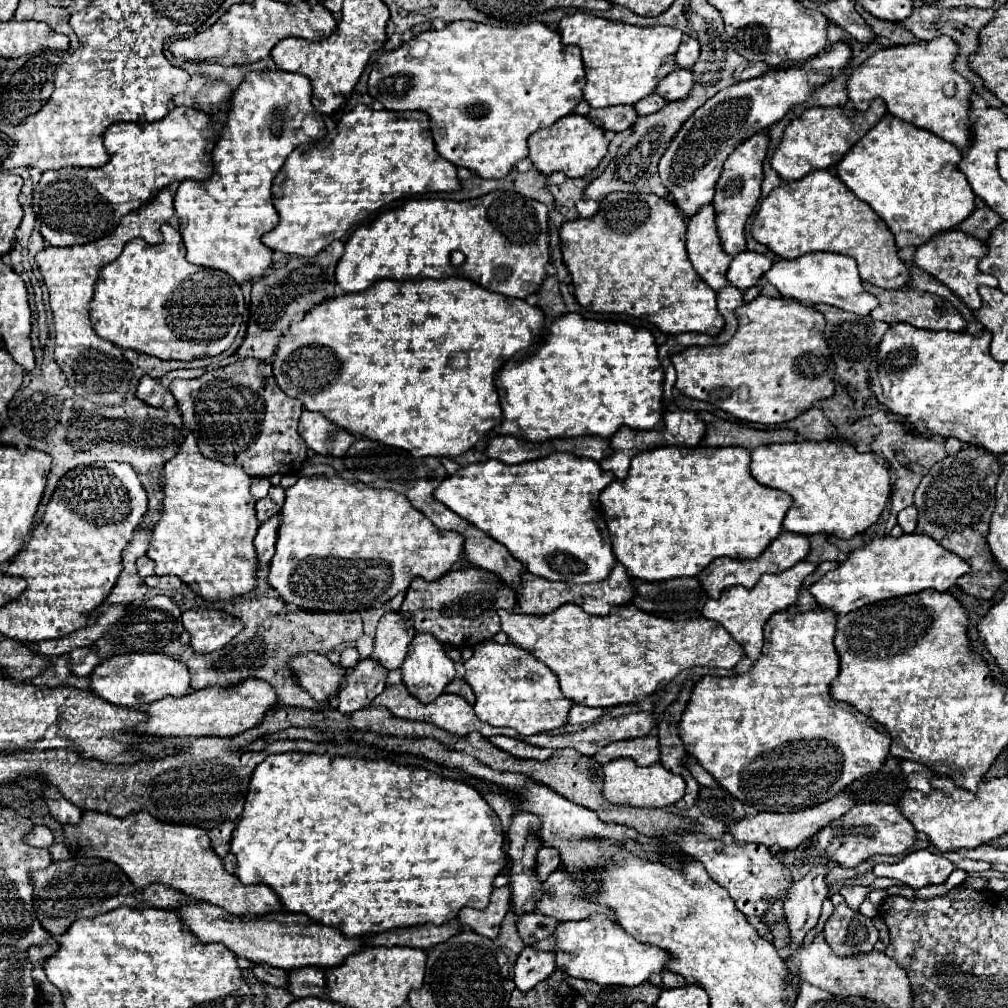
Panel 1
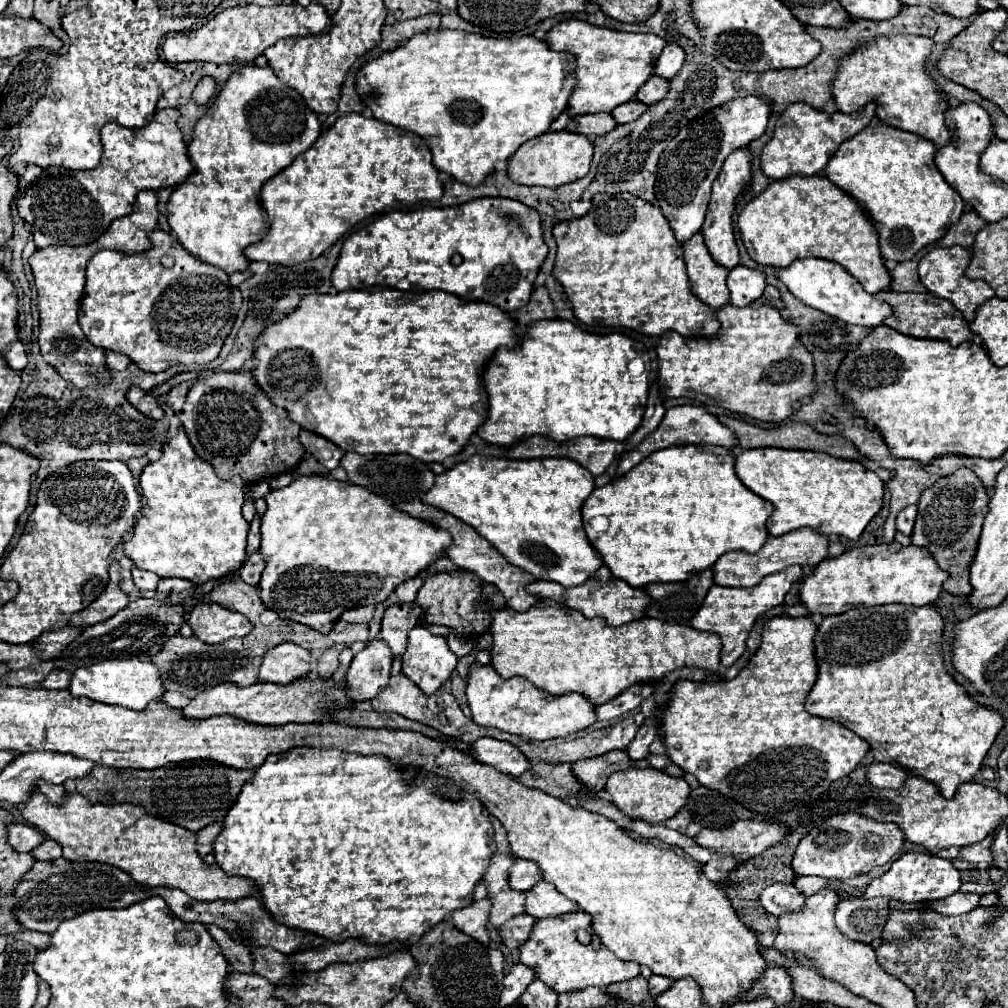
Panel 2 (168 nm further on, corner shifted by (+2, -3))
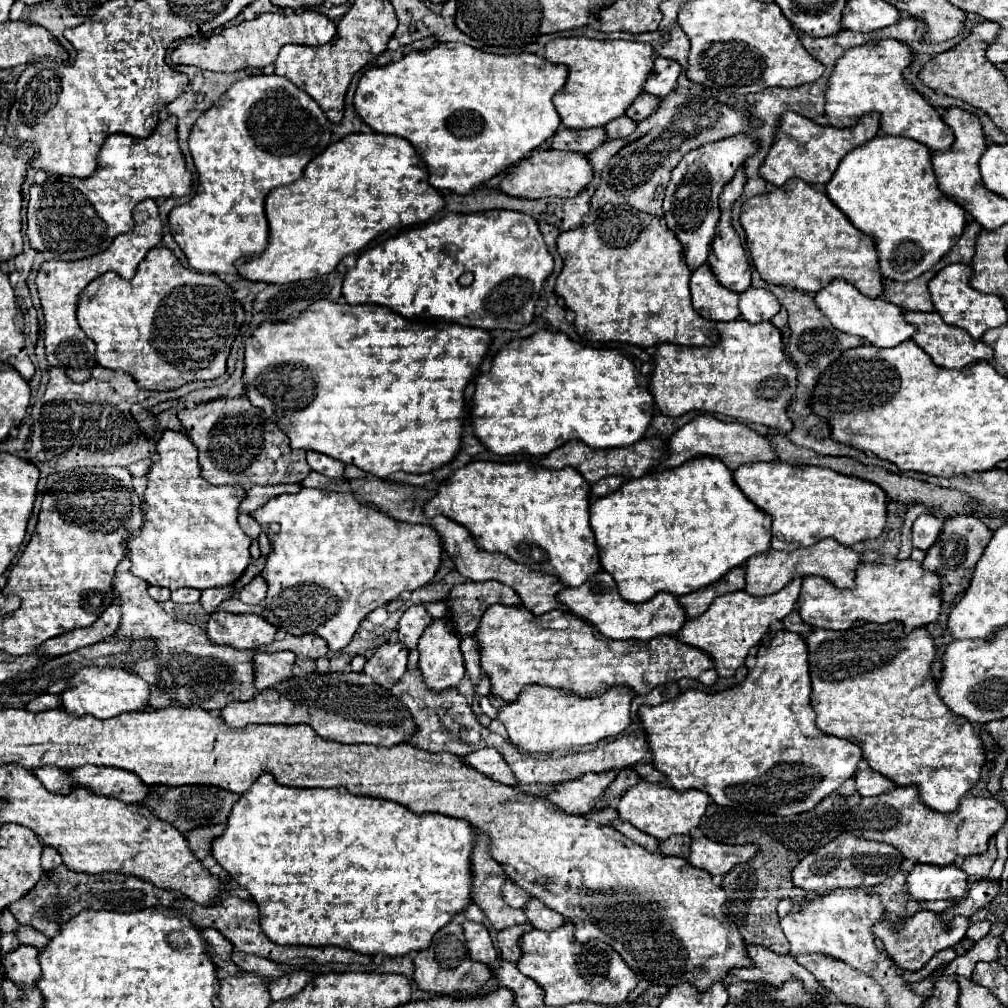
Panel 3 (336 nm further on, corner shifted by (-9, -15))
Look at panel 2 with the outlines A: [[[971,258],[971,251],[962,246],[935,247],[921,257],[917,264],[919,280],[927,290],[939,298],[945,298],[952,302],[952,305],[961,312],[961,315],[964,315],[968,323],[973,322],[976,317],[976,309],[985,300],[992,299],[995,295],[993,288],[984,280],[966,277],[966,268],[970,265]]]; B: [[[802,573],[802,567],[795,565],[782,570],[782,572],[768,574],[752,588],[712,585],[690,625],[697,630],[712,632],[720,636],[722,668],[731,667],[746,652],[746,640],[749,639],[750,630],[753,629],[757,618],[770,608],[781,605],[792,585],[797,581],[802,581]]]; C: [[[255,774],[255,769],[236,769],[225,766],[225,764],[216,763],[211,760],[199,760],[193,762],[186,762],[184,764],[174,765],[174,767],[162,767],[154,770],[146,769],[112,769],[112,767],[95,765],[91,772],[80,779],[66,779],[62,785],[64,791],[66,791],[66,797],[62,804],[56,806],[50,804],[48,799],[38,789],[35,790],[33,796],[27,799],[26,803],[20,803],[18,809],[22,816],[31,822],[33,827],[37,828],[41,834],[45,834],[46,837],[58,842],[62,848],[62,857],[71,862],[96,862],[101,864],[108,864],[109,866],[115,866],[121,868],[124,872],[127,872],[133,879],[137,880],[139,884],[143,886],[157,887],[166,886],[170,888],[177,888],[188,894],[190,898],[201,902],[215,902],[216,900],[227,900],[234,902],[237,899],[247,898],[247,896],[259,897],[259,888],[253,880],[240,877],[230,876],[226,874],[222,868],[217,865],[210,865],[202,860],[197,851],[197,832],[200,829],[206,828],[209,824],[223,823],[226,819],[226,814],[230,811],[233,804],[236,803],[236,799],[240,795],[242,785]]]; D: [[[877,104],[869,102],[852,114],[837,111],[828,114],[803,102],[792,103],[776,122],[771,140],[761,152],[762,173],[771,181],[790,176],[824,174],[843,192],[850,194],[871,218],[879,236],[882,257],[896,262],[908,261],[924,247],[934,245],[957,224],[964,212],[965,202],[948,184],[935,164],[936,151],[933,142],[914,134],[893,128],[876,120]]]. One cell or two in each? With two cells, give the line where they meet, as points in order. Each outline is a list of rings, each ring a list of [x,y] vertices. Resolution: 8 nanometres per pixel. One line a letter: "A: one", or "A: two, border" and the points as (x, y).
A: one
B: one
C: two, border (67, 795), (81, 793), (94, 803), (127, 802), (141, 805), (147, 813), (196, 833)
D: two, border (875, 120), (851, 138), (846, 139), (835, 150), (825, 165), (824, 173)

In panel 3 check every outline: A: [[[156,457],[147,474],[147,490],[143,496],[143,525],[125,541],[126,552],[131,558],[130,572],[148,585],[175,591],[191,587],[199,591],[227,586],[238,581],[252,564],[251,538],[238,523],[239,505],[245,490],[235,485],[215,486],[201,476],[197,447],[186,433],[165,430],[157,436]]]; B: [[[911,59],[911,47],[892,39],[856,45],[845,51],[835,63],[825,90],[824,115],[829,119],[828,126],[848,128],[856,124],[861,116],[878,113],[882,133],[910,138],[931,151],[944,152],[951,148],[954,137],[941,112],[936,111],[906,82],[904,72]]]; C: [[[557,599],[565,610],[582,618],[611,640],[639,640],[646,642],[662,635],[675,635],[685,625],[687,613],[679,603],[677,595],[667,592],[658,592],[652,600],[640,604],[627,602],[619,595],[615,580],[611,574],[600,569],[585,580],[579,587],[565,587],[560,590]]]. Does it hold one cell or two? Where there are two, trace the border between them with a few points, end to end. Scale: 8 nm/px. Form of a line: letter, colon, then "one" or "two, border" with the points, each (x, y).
A: one
B: one
C: one

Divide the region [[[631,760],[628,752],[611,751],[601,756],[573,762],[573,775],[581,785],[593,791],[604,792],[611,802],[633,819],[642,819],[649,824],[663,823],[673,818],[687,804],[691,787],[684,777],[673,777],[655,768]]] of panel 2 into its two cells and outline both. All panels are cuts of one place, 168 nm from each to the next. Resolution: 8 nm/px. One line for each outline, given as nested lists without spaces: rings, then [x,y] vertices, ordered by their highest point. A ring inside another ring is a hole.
[[[611,751],[595,758],[573,762],[573,775],[580,780],[581,785],[602,793],[610,775],[638,764],[631,760],[628,752]]]
[[[638,764],[627,770],[616,772],[608,778],[603,792],[624,814],[633,819],[642,819],[649,824],[663,823],[673,818],[687,804],[691,787],[684,777],[673,777],[655,768]]]

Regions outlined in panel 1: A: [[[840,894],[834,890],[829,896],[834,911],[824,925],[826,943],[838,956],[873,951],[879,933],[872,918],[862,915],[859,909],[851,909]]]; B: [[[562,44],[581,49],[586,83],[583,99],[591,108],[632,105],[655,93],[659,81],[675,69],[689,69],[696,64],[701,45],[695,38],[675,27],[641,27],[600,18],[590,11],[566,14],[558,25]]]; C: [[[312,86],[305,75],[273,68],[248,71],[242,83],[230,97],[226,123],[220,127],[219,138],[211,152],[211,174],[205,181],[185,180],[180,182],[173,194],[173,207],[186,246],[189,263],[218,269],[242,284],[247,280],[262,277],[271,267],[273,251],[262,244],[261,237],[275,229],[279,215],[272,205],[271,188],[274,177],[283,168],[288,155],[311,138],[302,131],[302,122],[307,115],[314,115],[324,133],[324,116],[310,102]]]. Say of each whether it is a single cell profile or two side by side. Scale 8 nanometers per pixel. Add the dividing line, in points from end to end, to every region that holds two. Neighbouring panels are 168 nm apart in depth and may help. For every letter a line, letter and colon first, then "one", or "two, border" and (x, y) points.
A: one
B: two, border (683, 34), (677, 51), (674, 54), (674, 62), (679, 67)
C: one

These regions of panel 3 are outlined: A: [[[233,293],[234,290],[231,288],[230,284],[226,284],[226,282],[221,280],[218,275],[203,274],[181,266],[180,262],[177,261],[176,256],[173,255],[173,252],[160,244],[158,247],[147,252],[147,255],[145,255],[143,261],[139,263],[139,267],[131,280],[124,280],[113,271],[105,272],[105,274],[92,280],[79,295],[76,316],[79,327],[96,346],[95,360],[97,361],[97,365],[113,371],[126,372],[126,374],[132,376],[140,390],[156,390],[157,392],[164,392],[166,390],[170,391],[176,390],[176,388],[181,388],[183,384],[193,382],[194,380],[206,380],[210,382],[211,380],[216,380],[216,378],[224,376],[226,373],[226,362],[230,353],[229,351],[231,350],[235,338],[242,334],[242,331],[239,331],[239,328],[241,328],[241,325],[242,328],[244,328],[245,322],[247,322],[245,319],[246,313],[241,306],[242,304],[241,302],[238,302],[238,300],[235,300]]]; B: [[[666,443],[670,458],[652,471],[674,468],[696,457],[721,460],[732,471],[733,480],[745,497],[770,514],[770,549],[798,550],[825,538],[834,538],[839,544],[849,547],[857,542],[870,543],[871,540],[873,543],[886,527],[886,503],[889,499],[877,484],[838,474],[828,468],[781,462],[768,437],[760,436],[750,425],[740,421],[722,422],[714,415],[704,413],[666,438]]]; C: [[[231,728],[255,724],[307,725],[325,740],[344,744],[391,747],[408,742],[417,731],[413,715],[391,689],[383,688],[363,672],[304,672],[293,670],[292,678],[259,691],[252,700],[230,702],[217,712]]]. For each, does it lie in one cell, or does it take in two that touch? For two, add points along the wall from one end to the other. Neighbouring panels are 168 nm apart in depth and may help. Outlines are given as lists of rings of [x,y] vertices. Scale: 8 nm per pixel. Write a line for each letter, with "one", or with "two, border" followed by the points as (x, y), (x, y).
A: one
B: two, border (777, 459), (774, 461), (753, 461), (739, 465), (731, 470)
C: one

